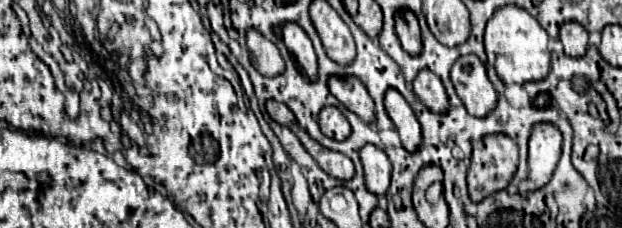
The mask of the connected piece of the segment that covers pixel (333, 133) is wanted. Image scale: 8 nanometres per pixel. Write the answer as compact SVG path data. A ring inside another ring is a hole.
M326 106L320 112L320 130L322 134L326 134L328 138L334 140L346 140L350 136L350 124L346 120L346 116L336 108L336 106Z

